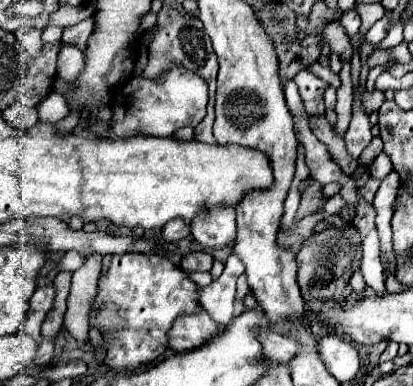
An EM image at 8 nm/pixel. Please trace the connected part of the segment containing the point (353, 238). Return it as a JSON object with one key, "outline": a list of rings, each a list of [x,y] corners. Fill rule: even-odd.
{"outline":[[[352,223],[346,225],[346,231],[340,227],[328,227],[322,233],[310,235],[302,249],[296,255],[298,261],[298,285],[302,291],[304,301],[310,299],[320,299],[320,301],[344,301],[346,299],[346,287],[354,271],[360,271],[360,259],[362,259],[362,249],[360,249],[360,233]],[[346,239],[348,243],[354,245],[354,253],[346,251]]]}

